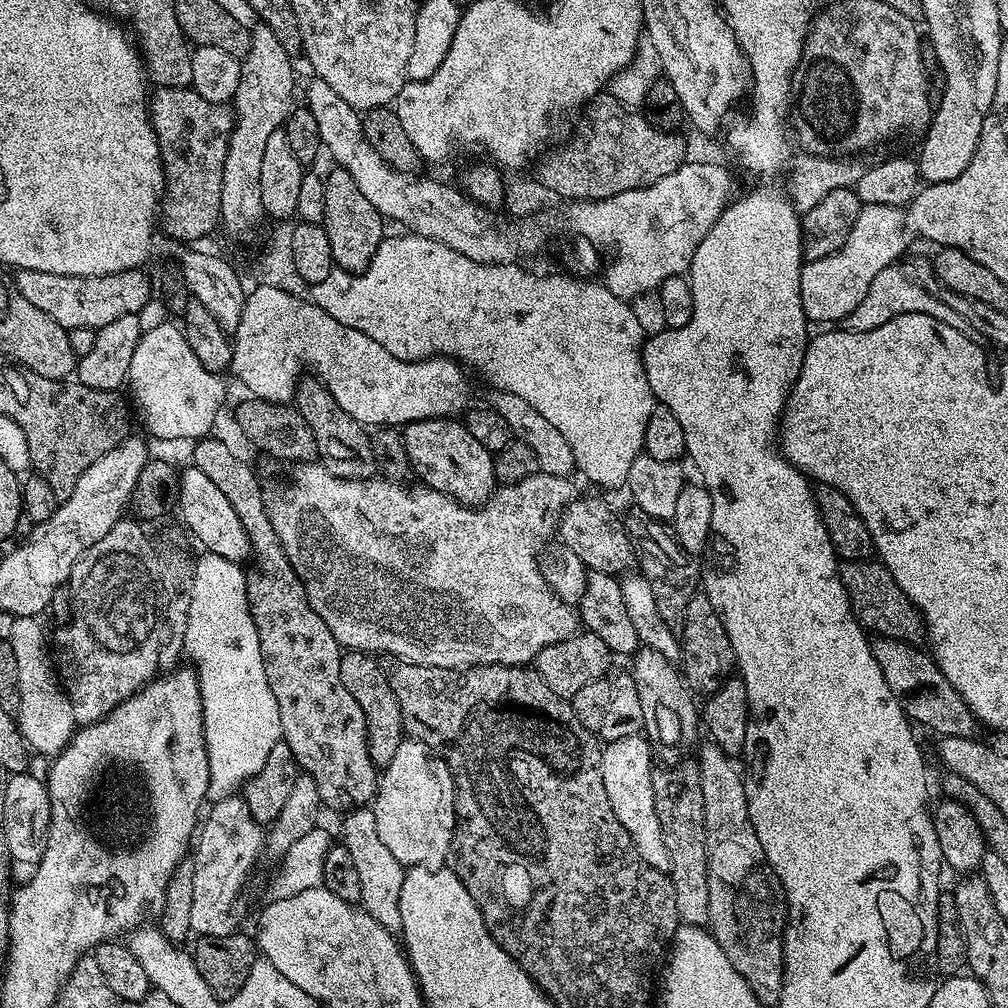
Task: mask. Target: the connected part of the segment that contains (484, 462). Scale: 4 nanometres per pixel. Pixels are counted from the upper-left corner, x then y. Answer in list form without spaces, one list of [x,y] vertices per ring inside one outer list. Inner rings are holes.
[[[459,419],[413,420],[411,424],[403,425],[402,435],[411,471],[417,472],[427,487],[455,496],[469,506],[483,501],[493,491],[493,453],[478,446]]]

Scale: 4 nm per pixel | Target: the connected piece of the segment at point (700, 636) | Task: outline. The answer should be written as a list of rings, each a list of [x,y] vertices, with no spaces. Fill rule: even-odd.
[[[697,594],[690,598],[690,606],[686,606],[682,625],[682,676],[687,687],[693,693],[711,694],[718,691],[737,671],[736,651],[730,642],[730,634],[726,634],[726,626],[714,610],[707,594]]]

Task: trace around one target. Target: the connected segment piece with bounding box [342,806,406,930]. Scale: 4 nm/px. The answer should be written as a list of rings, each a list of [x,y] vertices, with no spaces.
[[[356,806],[348,814],[344,820],[342,843],[346,846],[346,850],[350,850],[350,858],[354,858],[354,867],[358,870],[358,879],[362,886],[360,904],[364,911],[370,914],[370,918],[374,918],[374,922],[378,922],[383,928],[399,929],[402,922],[400,895],[406,871],[405,865],[400,864],[398,858],[390,854],[382,838],[378,838],[378,826],[371,807]]]

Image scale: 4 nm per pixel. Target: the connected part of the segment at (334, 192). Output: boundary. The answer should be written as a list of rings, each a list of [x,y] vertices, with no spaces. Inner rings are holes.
[[[333,167],[332,173],[327,173],[324,185],[326,186],[326,214],[324,215],[324,229],[326,238],[330,238],[332,262],[335,267],[345,272],[362,272],[374,258],[378,246],[386,235],[386,221],[370,201],[358,190],[354,178],[344,168]]]

